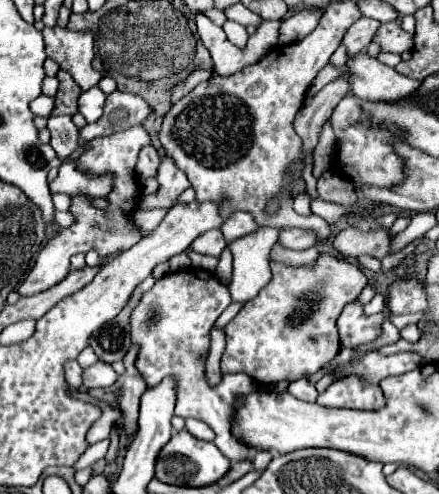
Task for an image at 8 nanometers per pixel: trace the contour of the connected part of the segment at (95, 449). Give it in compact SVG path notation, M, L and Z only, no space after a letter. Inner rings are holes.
M104 439L104 441L98 441L96 445L90 445L90 449L86 451L86 455L82 455L78 459L78 463L74 465L74 469L84 469L84 467L90 467L94 465L98 459L104 459L106 451L108 451L108 445L110 445L110 439Z

